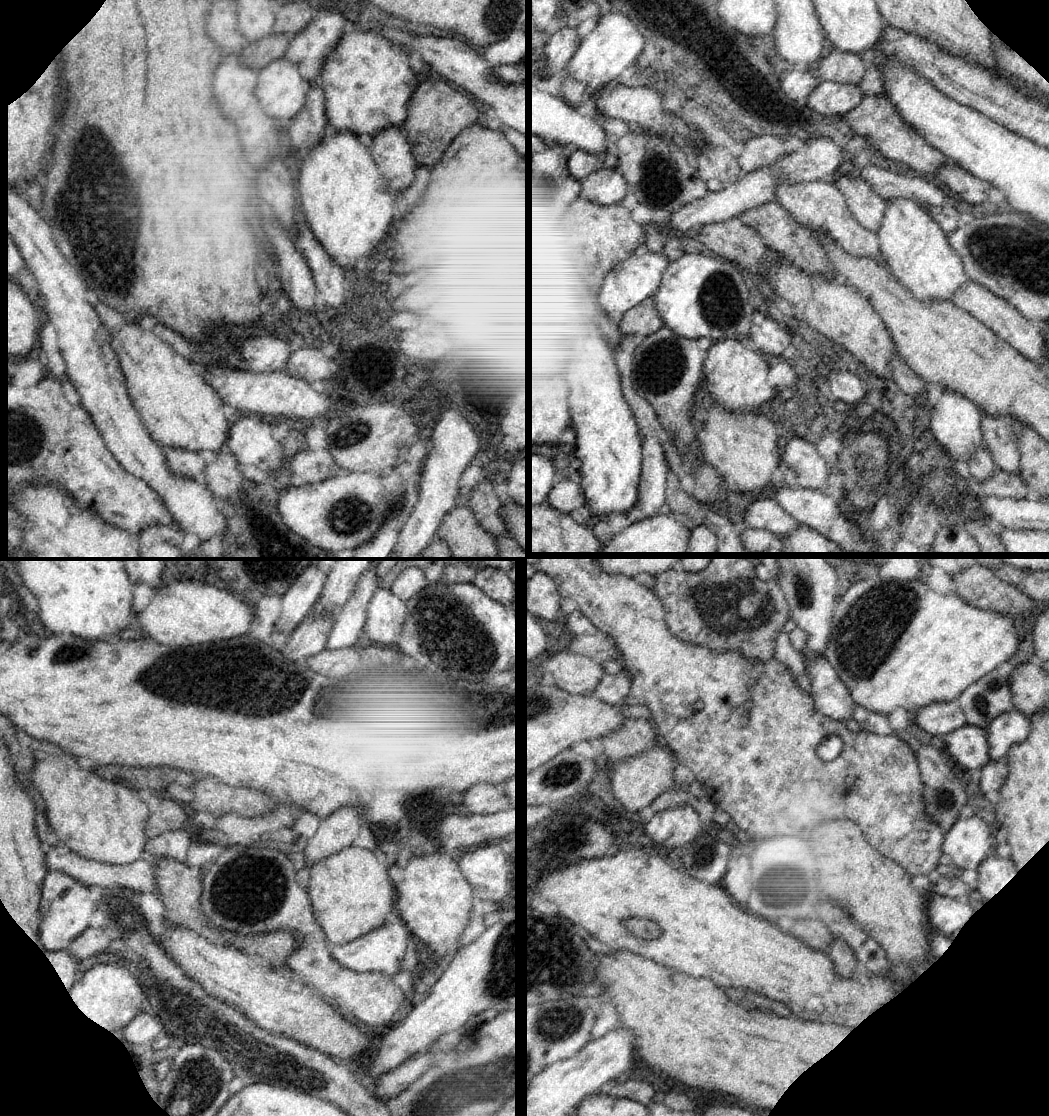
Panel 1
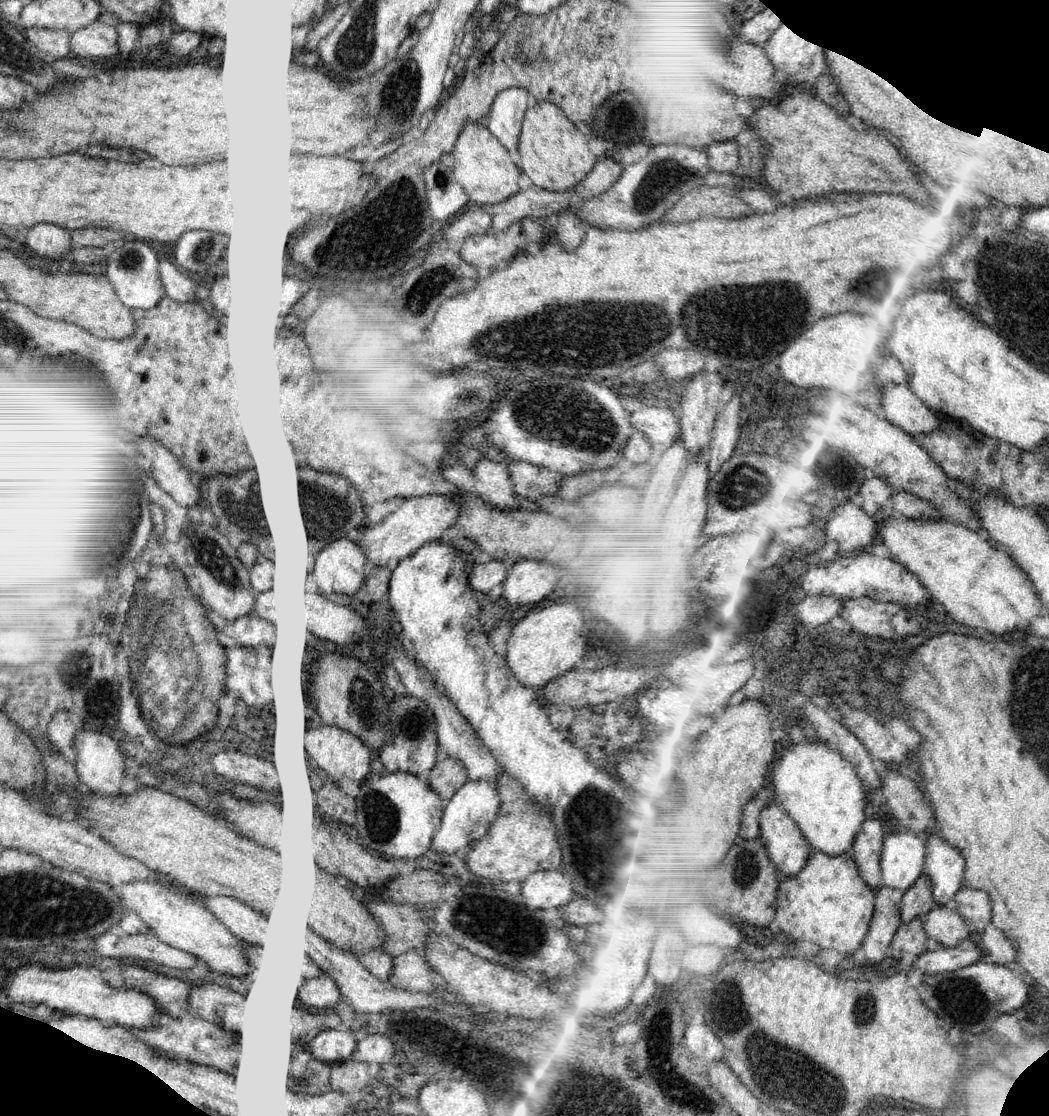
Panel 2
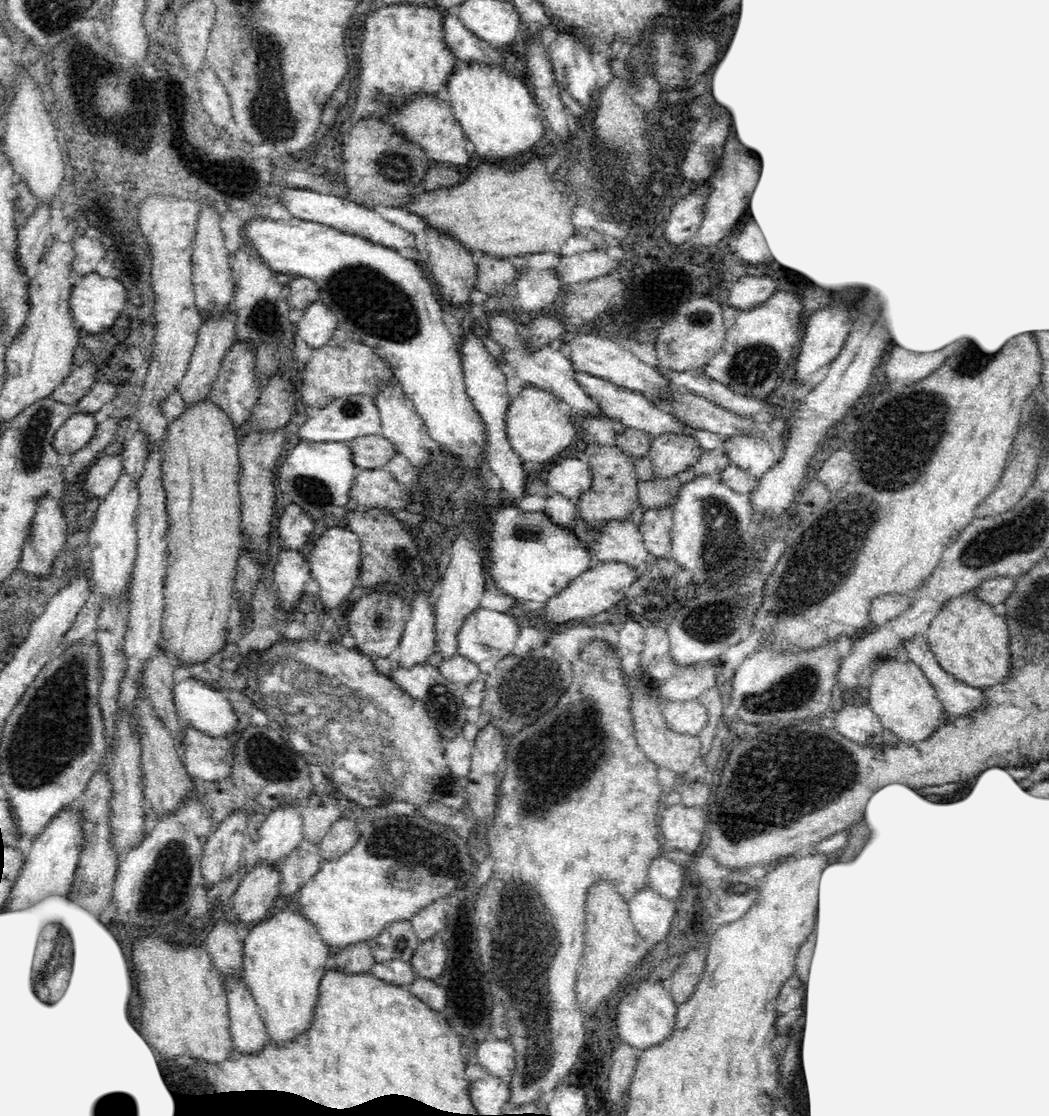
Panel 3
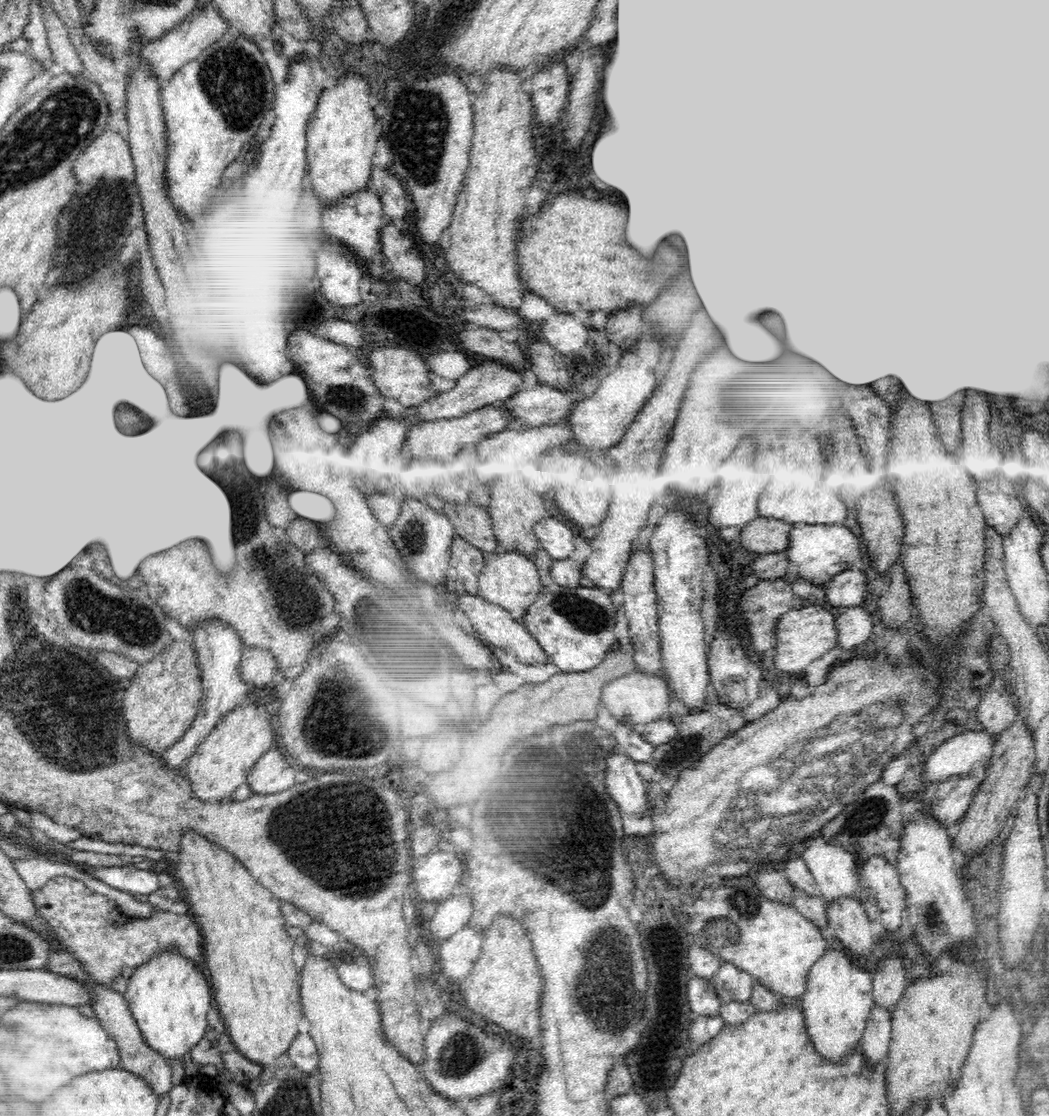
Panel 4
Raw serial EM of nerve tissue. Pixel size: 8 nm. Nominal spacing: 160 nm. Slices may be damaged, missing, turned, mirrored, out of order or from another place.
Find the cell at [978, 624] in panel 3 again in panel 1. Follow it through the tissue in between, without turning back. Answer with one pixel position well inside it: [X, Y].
[350, 892]

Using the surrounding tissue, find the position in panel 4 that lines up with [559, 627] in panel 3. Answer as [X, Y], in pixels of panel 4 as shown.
[555, 692]

